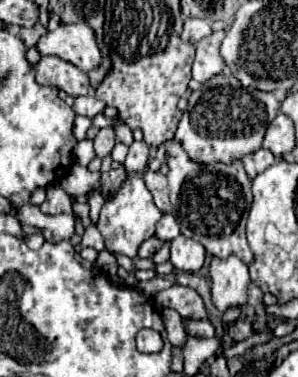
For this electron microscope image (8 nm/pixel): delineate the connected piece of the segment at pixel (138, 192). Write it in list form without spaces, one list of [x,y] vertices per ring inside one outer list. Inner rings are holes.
[[[130,175],[126,177],[122,189],[116,195],[106,199],[102,213],[100,213],[100,221],[98,221],[98,231],[102,233],[106,249],[110,253],[122,253],[128,257],[136,257],[138,247],[154,235],[154,227],[160,221],[160,217],[162,217],[162,211],[154,205],[152,193],[148,191],[144,179],[140,175]]]

